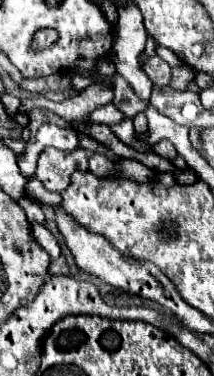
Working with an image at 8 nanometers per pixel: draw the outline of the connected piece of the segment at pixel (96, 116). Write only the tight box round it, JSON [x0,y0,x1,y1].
[92,104,124,126]

